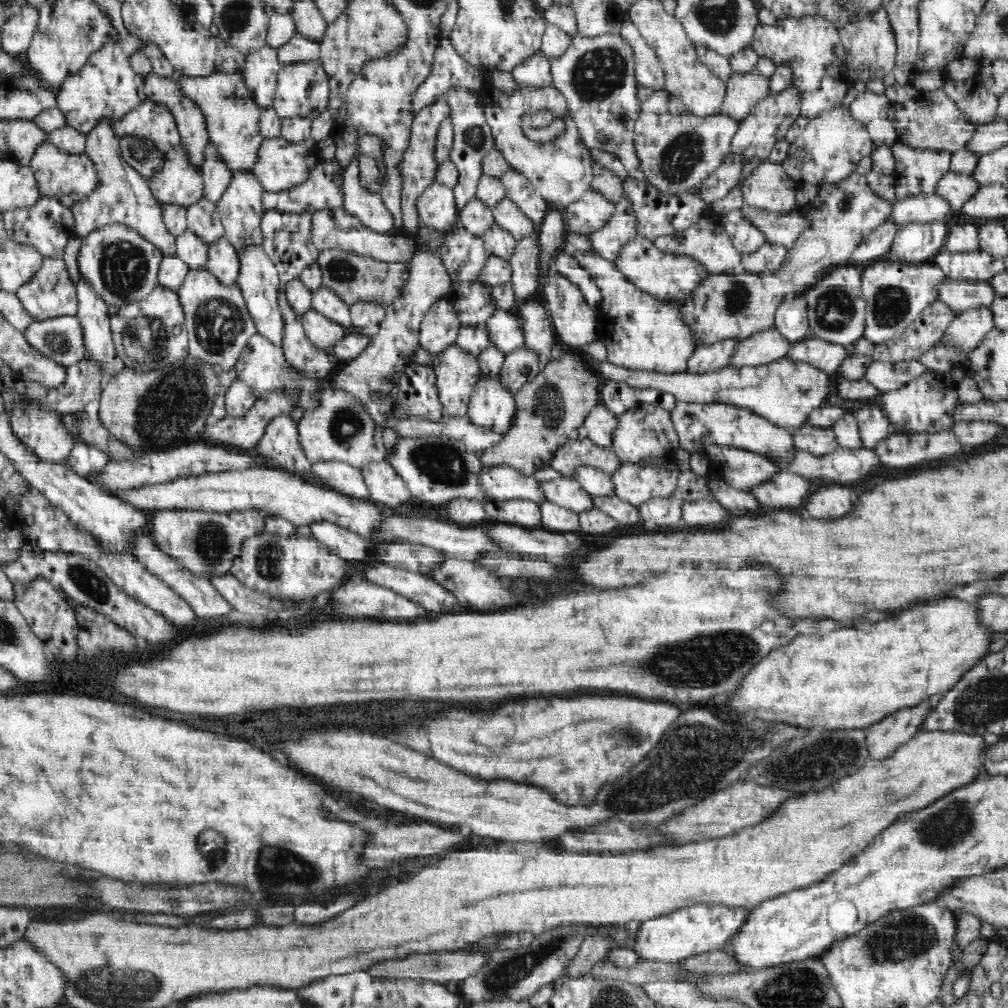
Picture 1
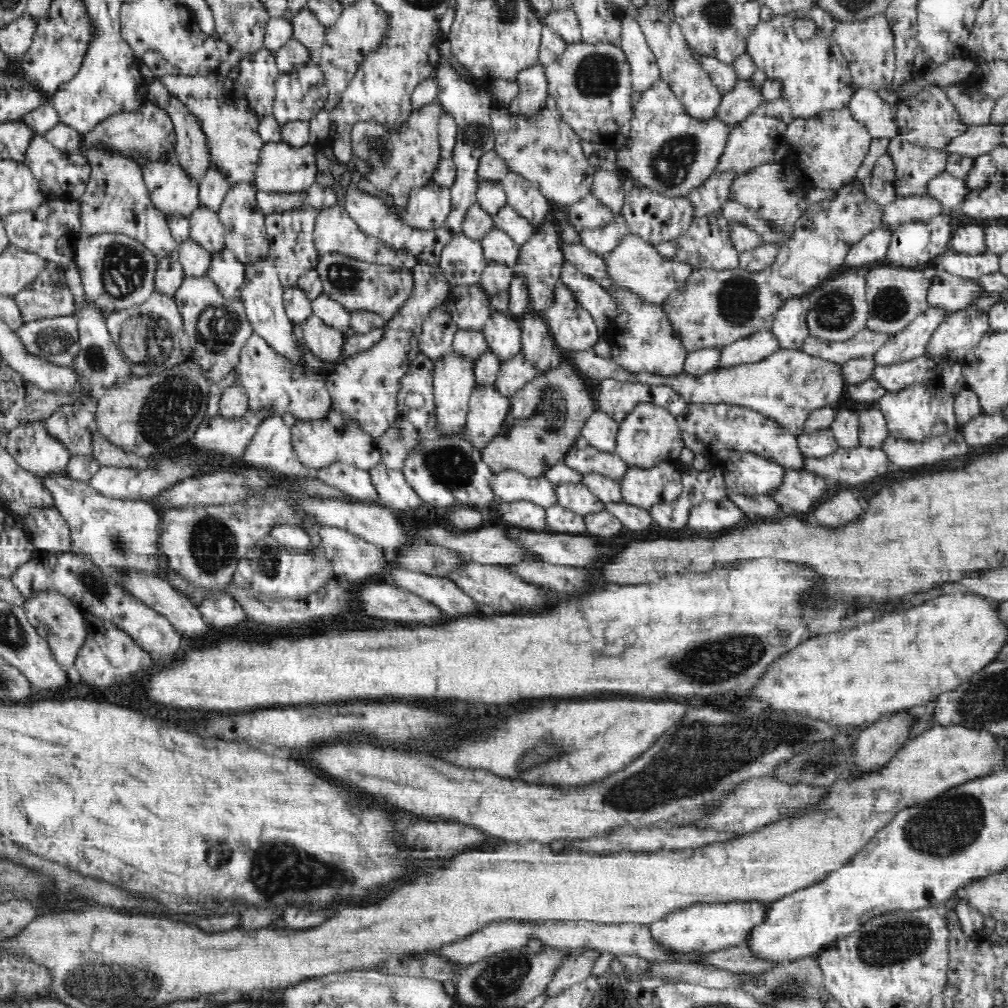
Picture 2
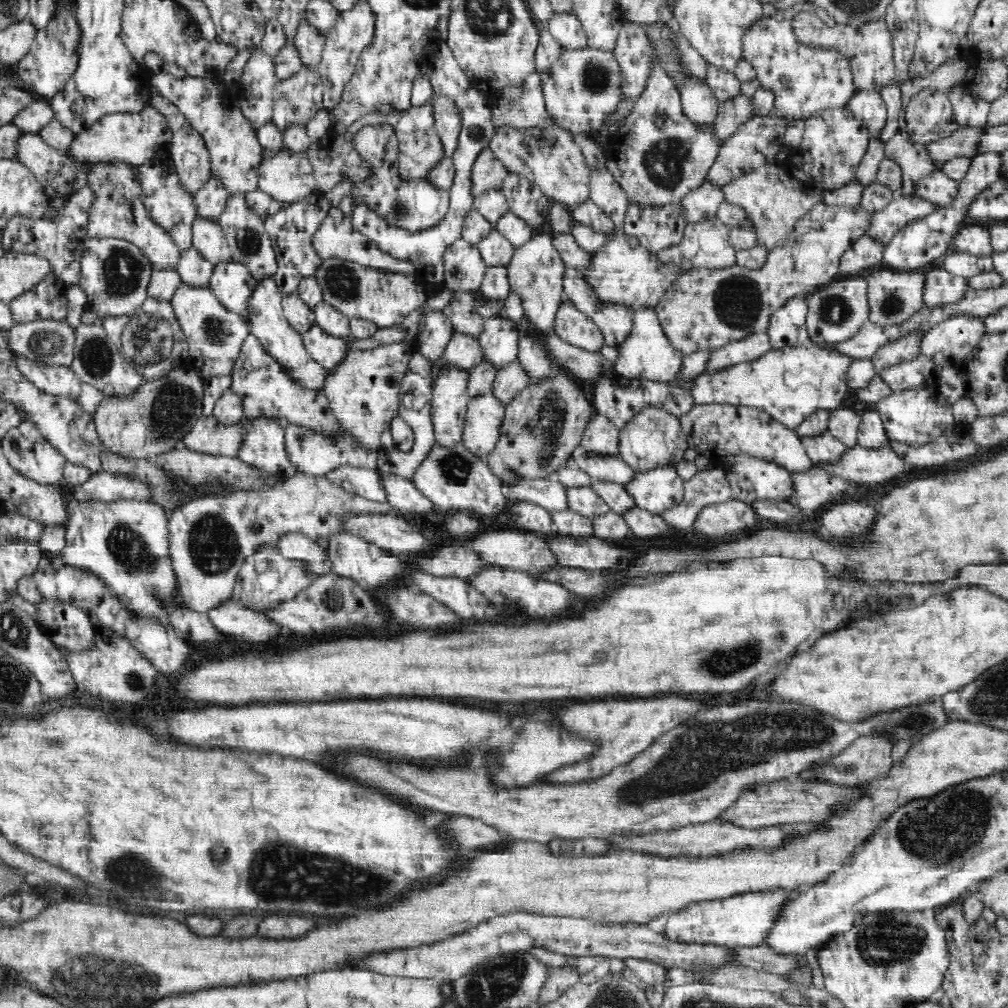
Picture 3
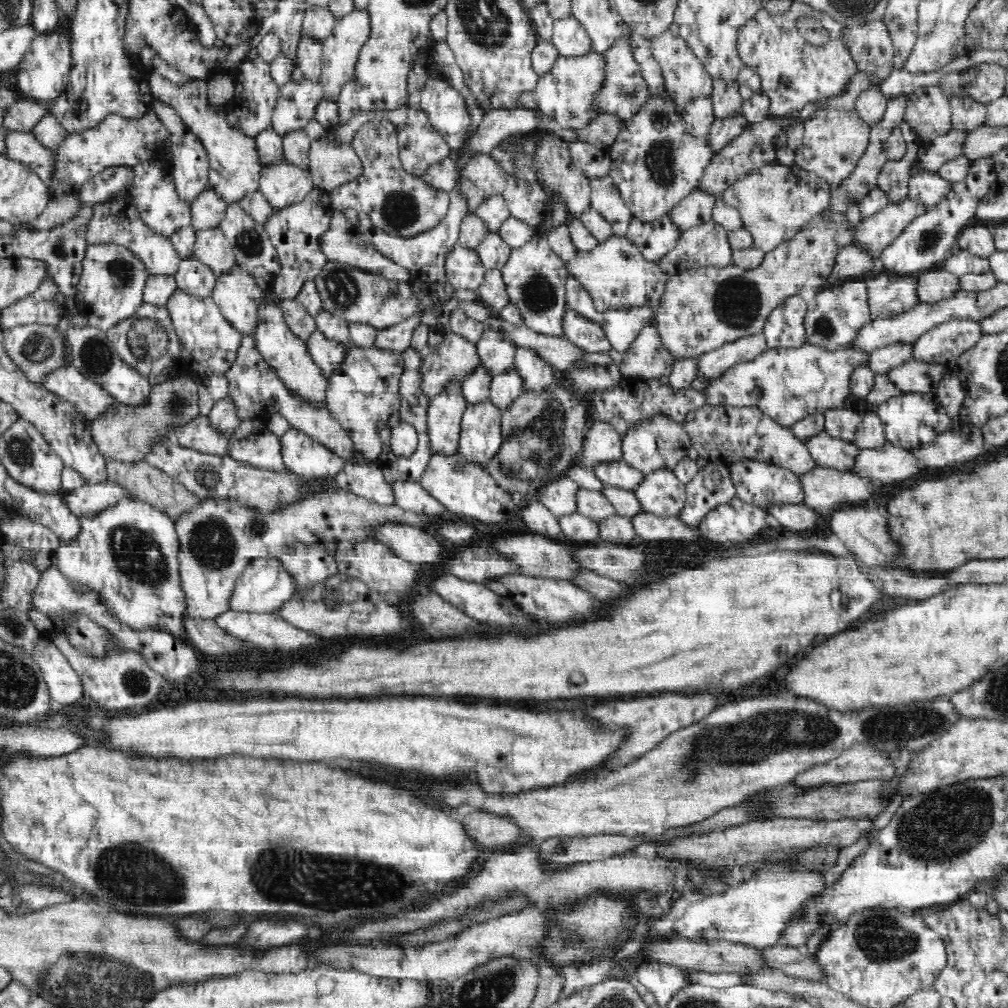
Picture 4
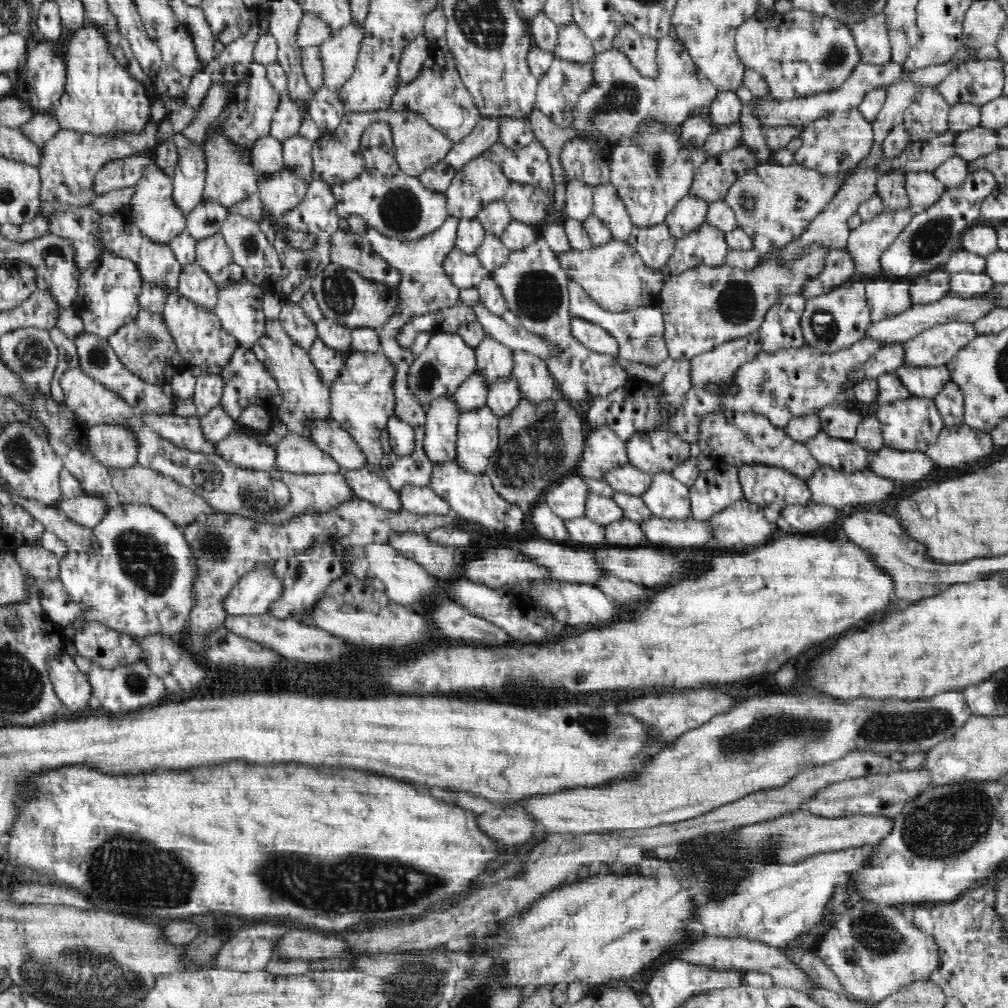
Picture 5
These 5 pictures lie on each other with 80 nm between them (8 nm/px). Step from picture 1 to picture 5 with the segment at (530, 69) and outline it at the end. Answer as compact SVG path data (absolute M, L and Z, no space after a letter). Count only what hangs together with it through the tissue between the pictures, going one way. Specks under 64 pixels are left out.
M484 117L477 125L458 142L453 143L442 163L455 169L481 154L497 142L497 117Z

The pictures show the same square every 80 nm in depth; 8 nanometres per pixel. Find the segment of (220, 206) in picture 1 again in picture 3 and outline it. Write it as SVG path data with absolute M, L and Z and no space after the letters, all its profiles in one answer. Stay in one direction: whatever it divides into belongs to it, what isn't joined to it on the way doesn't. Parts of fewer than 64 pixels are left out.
M245 194L229 196L218 223L232 250L233 260L246 266L255 281L260 283L265 279L274 279L279 267L263 219L255 215L245 204Z

